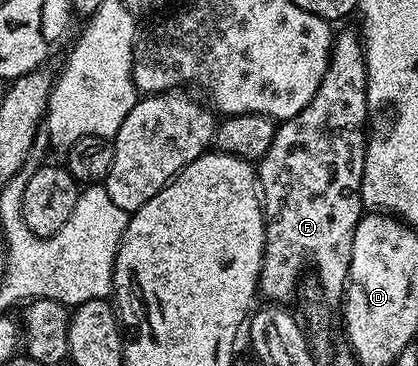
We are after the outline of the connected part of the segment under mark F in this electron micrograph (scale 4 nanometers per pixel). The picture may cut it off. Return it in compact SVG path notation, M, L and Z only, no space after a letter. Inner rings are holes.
M344 30L341 34L339 31L335 35L332 59L328 62L326 76L322 76L318 92L314 92L314 100L310 100L298 116L285 118L277 125L274 140L270 148L266 148L266 156L258 163L258 185L264 207L264 255L258 294L272 304L288 304L291 298L297 297L307 262L316 269L315 281L320 283L321 292L329 303L339 303L348 285L354 232L366 210L360 189L366 145L364 121L370 113L364 44L361 35L353 30Z

